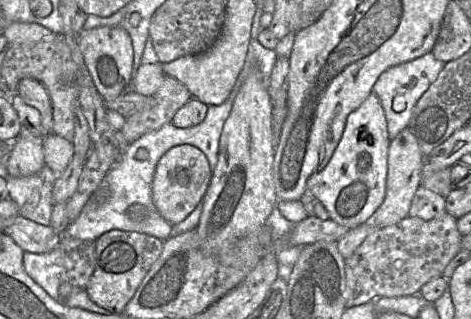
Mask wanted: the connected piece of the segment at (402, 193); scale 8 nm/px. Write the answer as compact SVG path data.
M409 127L402 130L390 141L384 201L364 223L350 229L347 234L337 241L338 250L344 259L350 257L368 235L378 229L397 224L408 216L412 199L421 185L425 160L426 157L422 154L417 139Z

